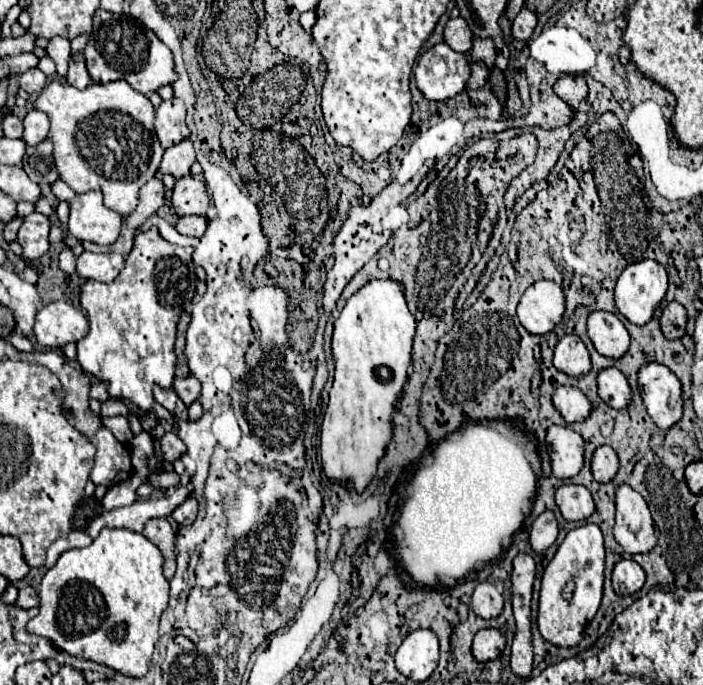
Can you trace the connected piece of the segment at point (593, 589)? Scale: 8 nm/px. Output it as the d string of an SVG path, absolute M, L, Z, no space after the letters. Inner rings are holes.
M586 523L568 531L562 545L558 547L554 559L548 563L542 575L542 589L538 599L538 631L540 635L556 647L574 647L582 641L584 629L594 619L604 585L604 540L602 531L594 523ZM574 577L576 591L572 607L562 599L564 583Z

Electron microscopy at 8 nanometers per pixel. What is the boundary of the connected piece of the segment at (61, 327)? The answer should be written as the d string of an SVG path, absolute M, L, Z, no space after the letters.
M48 303L36 313L34 335L40 345L62 349L68 343L80 341L88 333L86 317L70 303Z

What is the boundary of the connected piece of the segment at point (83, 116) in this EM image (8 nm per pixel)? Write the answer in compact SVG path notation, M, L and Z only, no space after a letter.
M52 81L48 83L36 101L34 109L42 111L50 119L48 141L54 145L54 159L58 175L64 183L68 183L76 193L88 193L90 189L100 189L104 195L104 205L128 217L138 205L138 189L156 175L164 149L160 147L154 131L154 107L146 95L132 89L124 81L112 81L106 85L92 85L86 89L76 89L68 83Z

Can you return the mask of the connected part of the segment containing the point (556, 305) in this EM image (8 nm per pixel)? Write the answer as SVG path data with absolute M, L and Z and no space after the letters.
M554 281L532 283L522 295L516 315L522 327L532 335L544 335L552 331L564 315L562 287Z

